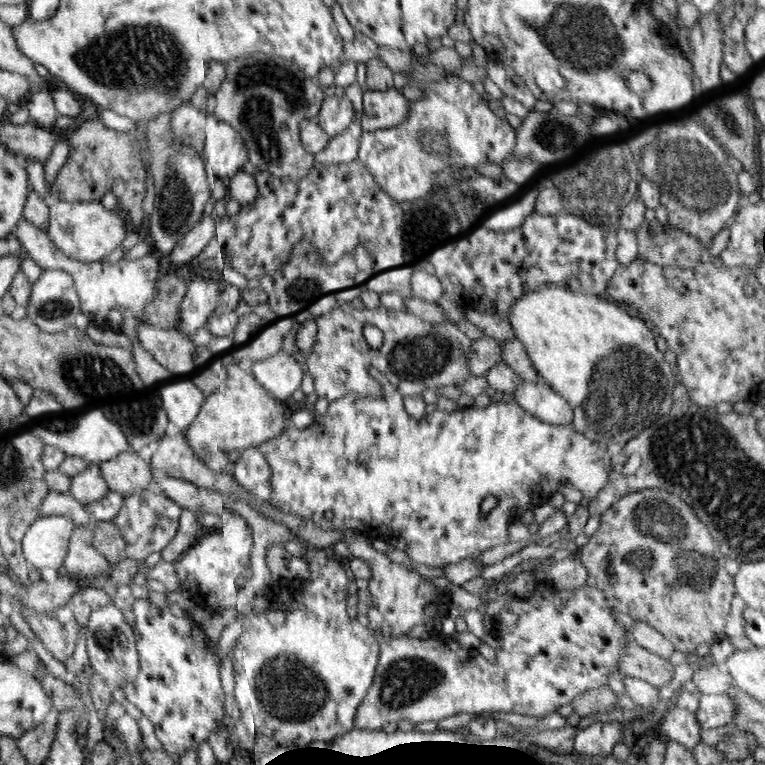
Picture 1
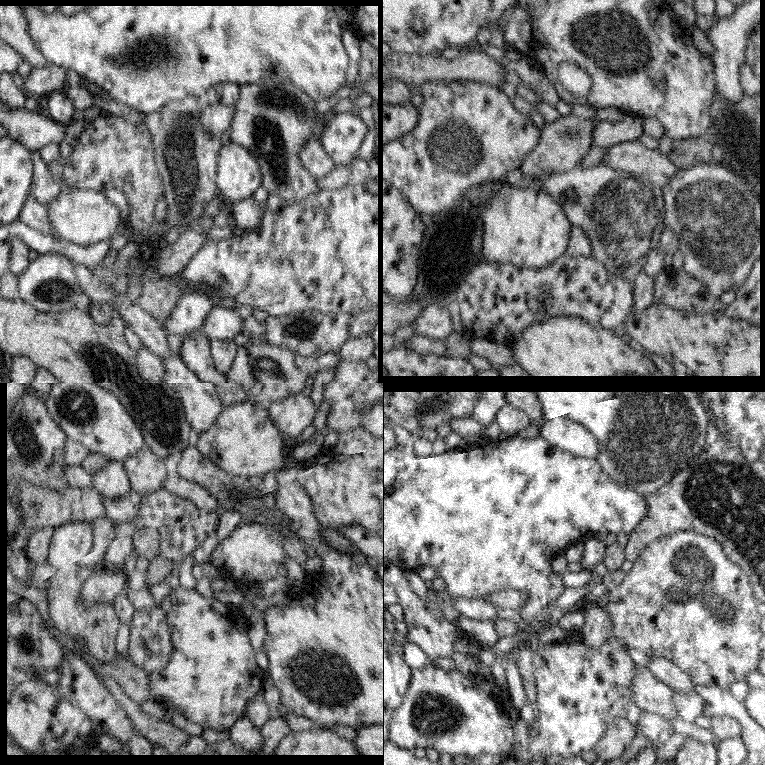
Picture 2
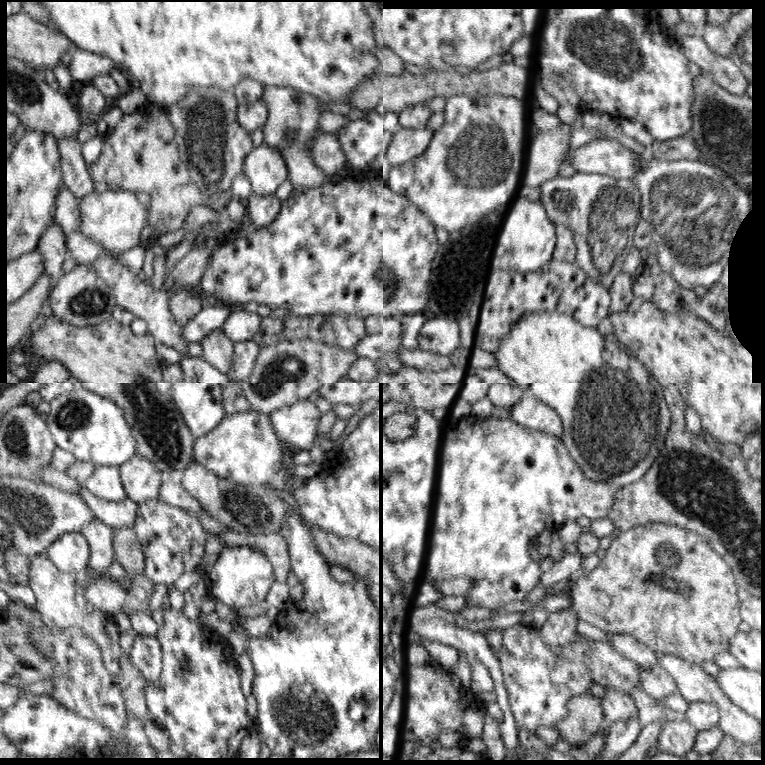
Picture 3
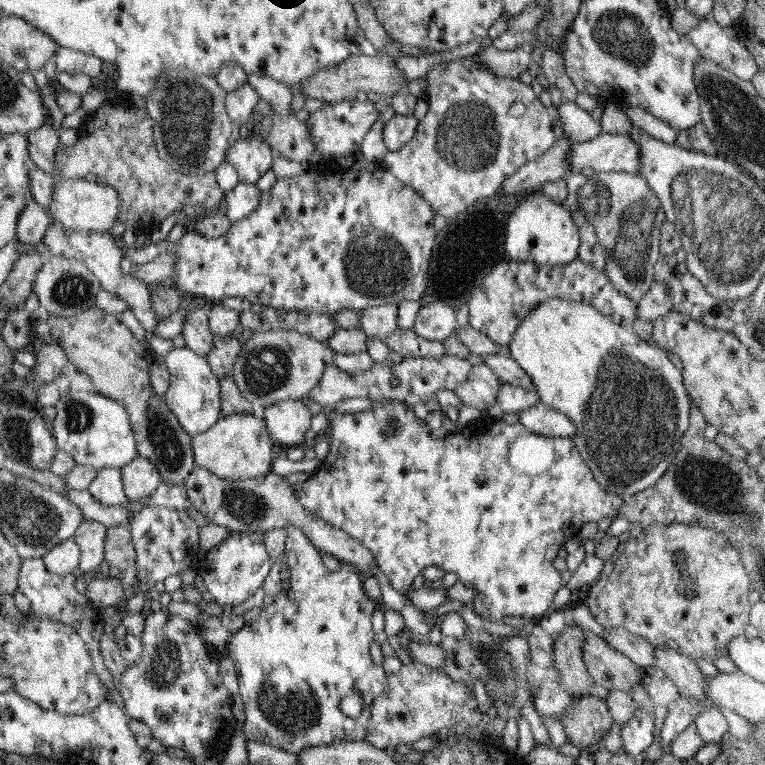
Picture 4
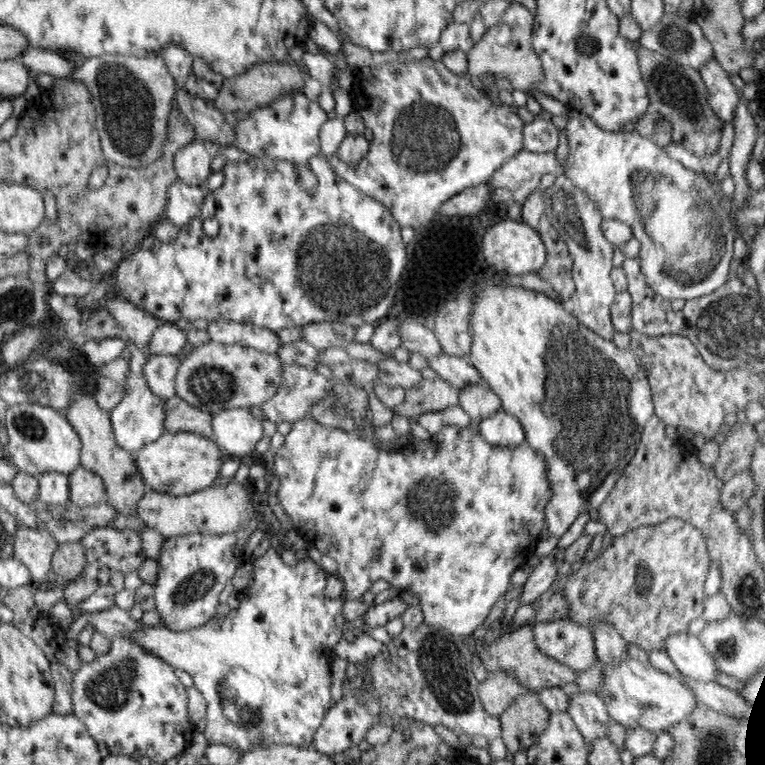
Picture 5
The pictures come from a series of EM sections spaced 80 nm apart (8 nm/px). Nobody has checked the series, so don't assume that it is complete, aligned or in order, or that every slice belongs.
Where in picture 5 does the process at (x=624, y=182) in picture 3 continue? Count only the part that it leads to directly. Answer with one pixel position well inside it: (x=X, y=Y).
(x=575, y=218)

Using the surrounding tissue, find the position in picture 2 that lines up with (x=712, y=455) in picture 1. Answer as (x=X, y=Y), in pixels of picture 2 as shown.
(x=747, y=500)

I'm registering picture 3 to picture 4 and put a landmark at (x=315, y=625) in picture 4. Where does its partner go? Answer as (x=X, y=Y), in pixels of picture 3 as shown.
(x=322, y=632)

